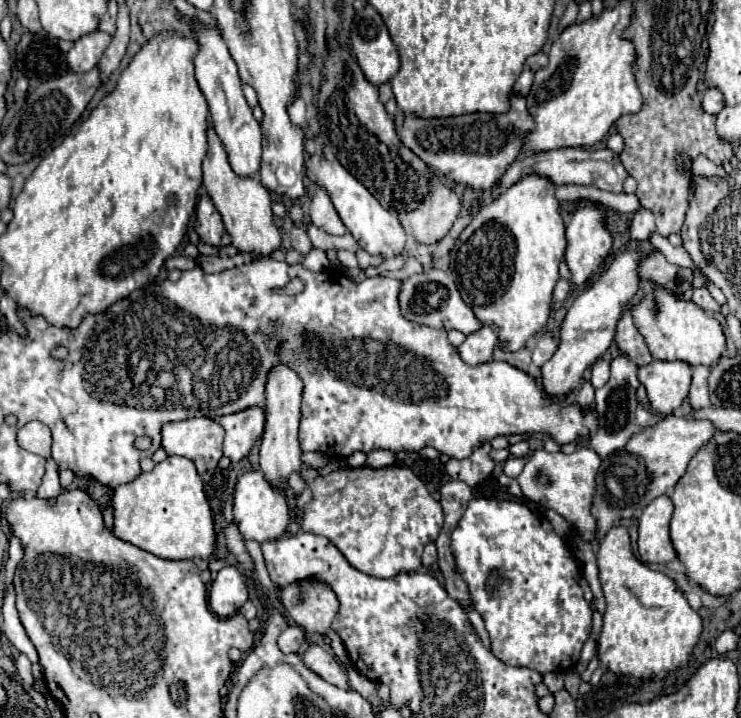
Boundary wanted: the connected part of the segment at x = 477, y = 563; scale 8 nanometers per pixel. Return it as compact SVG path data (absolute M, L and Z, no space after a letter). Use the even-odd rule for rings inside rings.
M472 499L456 529L452 551L458 571L468 583L474 609L482 615L492 641L492 653L512 667L528 667L538 673L576 667L580 649L592 631L592 609L584 599L580 579L584 573L546 517L534 515L526 505L498 499Z

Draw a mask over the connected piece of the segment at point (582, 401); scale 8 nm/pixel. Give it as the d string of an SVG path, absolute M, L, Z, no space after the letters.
M584 381L582 385L580 385L580 391L578 391L578 405L580 407L590 407L592 403L594 403L594 387L588 383L588 381Z

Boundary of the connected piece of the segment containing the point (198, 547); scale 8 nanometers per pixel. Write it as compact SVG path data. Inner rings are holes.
M168 457L162 463L156 463L152 471L140 473L136 481L130 481L128 485L118 485L112 495L112 509L114 509L114 529L112 533L128 541L144 551L150 551L162 559L194 559L196 555L202 559L208 559L214 551L216 535L214 535L214 519L212 509L208 505L204 483L200 475L196 473L196 467L186 457Z

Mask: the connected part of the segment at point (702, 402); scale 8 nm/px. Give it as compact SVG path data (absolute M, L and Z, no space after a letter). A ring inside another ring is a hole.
M706 365L694 367L692 385L690 385L690 393L688 393L688 403L692 409L712 407L712 403L708 399L708 373L710 373L710 367L706 367Z

